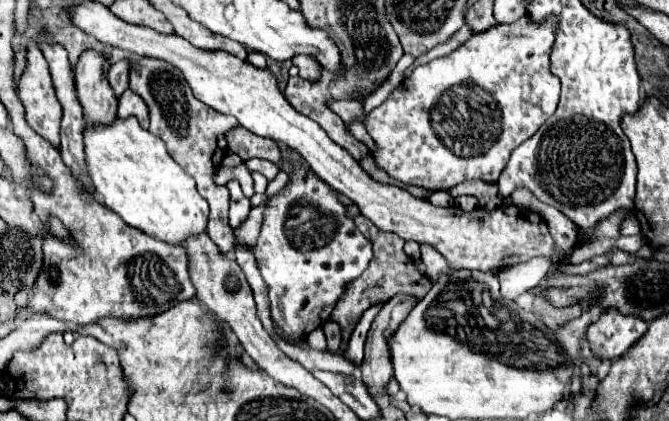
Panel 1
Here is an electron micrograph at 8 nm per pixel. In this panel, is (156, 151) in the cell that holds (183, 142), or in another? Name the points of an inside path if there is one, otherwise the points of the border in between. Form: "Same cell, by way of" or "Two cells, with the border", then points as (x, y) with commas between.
Two cells, with the border (148, 130), (150, 133), (157, 135), (166, 144), (166, 149), (172, 156), (172, 159), (194, 179), (198, 193), (208, 202), (208, 218)

